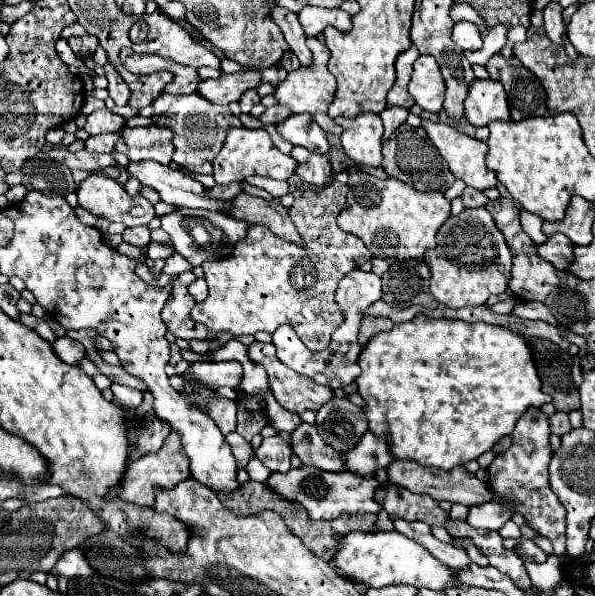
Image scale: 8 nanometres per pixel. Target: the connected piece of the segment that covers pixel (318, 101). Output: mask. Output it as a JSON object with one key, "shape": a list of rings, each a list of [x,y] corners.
{"shape":[[[308,37],[306,44],[311,50],[313,55],[312,65],[310,67],[300,67],[298,71],[290,71],[288,77],[276,87],[276,93],[274,97],[290,107],[290,113],[310,113],[316,123],[320,123],[322,129],[326,129],[326,133],[334,133],[334,135],[340,135],[340,127],[328,117],[328,105],[334,101],[334,93],[336,93],[336,79],[334,75],[326,69],[326,63],[330,59],[330,51],[324,43],[320,43],[318,39]]]}

